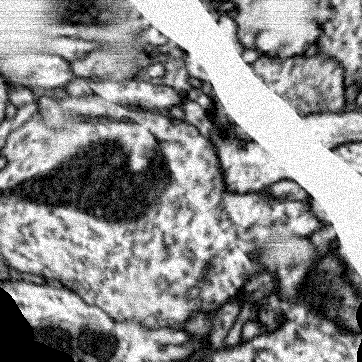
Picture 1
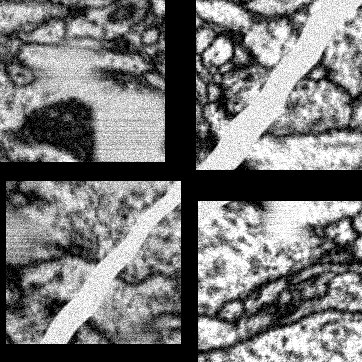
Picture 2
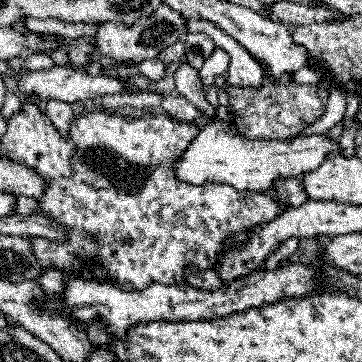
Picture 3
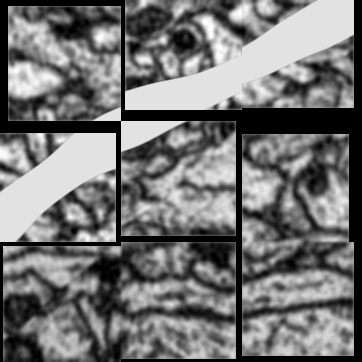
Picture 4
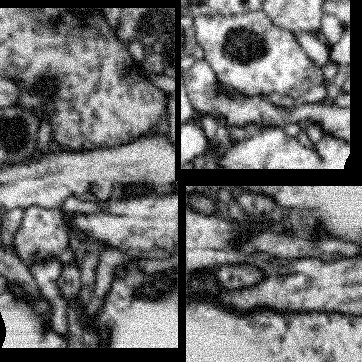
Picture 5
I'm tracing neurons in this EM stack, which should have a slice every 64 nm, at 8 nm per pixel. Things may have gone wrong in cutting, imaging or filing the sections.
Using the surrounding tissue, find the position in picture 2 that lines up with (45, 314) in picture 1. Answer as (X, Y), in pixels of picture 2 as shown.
(39, 288)

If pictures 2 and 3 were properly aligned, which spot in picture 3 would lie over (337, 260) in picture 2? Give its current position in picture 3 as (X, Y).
(304, 228)

